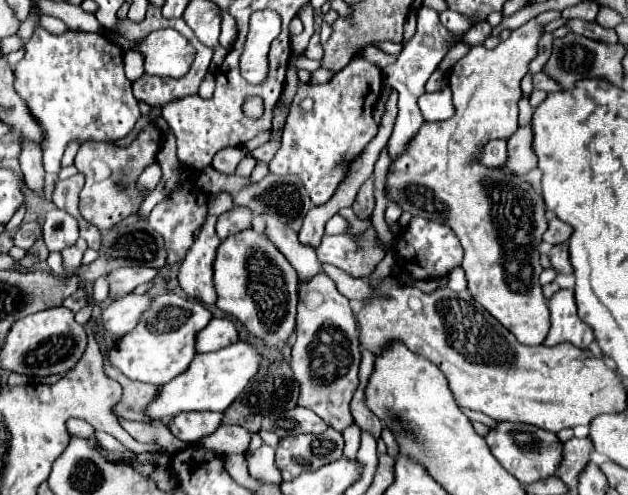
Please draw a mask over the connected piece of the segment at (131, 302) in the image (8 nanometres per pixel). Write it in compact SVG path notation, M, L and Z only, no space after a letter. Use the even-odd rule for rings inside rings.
M130 293L122 301L110 303L102 311L102 327L104 327L104 331L114 333L118 337L130 333L136 327L136 323L140 321L140 317L144 315L144 311L150 309L152 301L154 299L148 293L144 293L144 295Z

